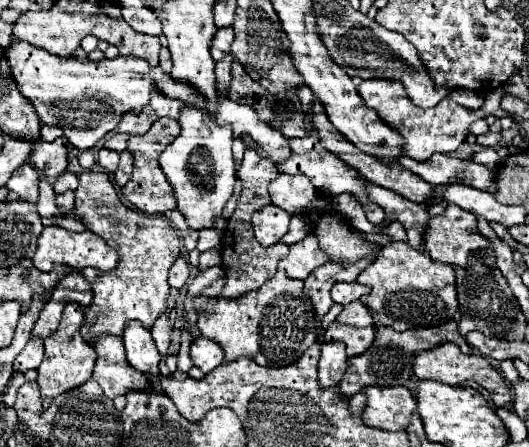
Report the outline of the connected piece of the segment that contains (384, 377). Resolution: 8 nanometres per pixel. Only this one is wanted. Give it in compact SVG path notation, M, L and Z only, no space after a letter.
M446 321L438 327L424 327L424 329L410 329L410 331L394 331L392 327L376 327L376 339L372 343L372 347L368 347L368 351L364 355L356 355L348 359L348 369L340 381L340 393L342 395L356 395L360 391L364 391L366 387L388 387L388 385L404 385L412 379L412 367L414 367L414 359L420 351L426 349L434 349L440 347L442 343L456 343L464 353L472 353L470 345L464 341L464 337L458 333L458 323L456 321Z

